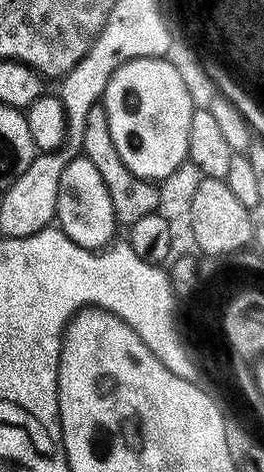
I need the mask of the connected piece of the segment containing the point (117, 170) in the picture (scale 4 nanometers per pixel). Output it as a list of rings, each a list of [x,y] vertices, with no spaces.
[[[101,102],[88,111],[87,126],[84,127],[82,153],[96,167],[96,171],[100,172],[100,177],[108,187],[108,199],[112,199],[112,211],[119,226],[132,226],[143,219],[144,215],[158,212],[159,186],[155,182],[132,175],[132,171],[128,171],[128,167],[124,167],[123,160],[120,159],[115,144],[112,143],[111,132],[108,131],[106,109]]]

